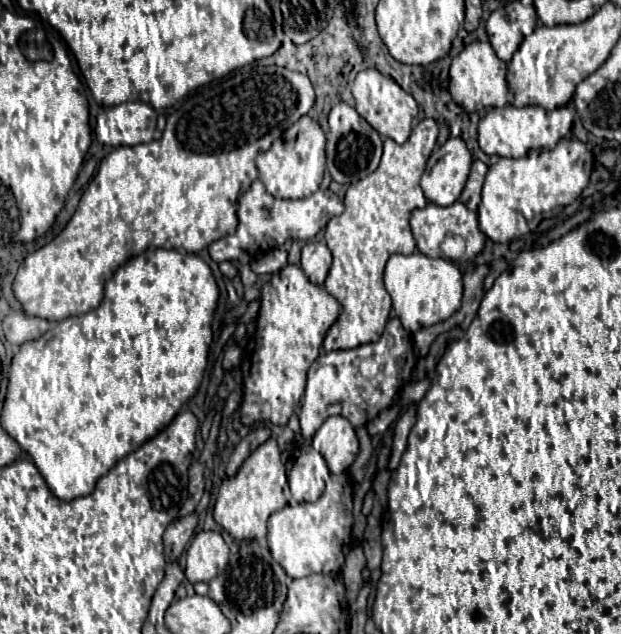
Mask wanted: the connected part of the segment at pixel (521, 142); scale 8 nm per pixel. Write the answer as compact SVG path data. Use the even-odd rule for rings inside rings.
M506 105L502 109L492 109L478 123L478 143L486 155L498 157L524 157L532 149L552 149L568 131L572 129L576 119L576 109L572 105L546 111L542 107L512 107Z

